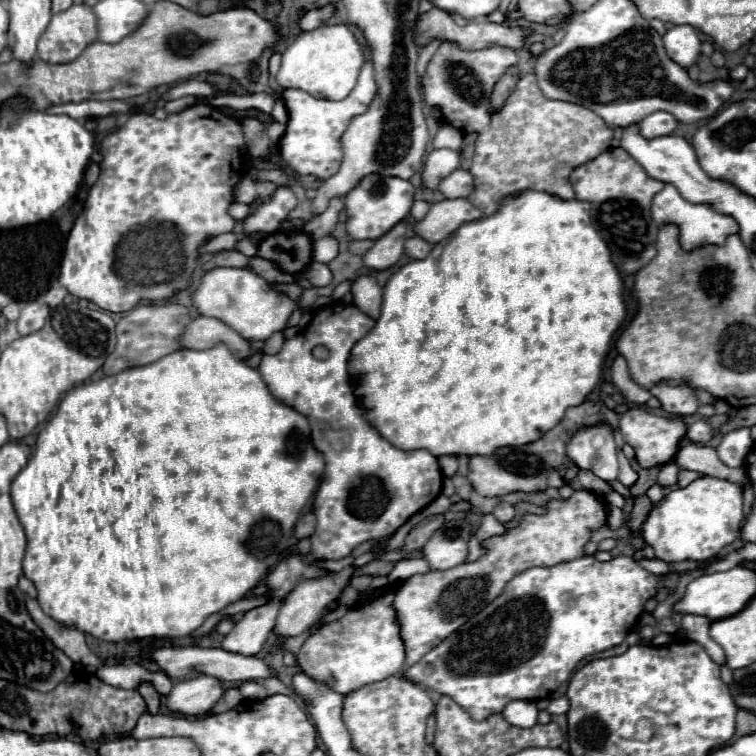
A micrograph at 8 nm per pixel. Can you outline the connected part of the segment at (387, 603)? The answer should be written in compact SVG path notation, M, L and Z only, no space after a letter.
M393 591L381 597L371 597L371 601L365 601L355 609L351 607L341 619L311 633L297 655L303 673L315 677L315 681L327 681L331 689L343 695L391 675L401 675L405 669L405 647L399 637L399 625L391 603Z

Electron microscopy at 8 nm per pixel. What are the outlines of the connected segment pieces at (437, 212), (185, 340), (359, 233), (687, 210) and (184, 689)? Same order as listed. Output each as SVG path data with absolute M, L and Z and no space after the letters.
M443 199L441 203L431 205L423 221L415 223L415 233L431 243L439 243L451 237L459 225L481 217L483 213L479 213L479 209L475 209L467 199Z
M195 317L189 325L185 335L181 337L181 345L187 349L211 349L215 345L227 345L237 359L245 359L251 351L249 341L243 339L237 331L213 317Z
M369 175L365 177L349 195L345 195L345 207L347 207L347 233L351 239L379 239L385 235L395 223L403 221L409 215L409 209L413 205L413 193L415 187L397 177L381 177L381 175Z
M665 185L663 191L653 197L651 215L659 227L663 225L679 227L683 249L699 249L699 245L723 245L723 241L727 241L731 233L739 233L739 223L733 217L715 211L713 205L685 201L673 185Z
M199 675L195 679L179 681L167 695L167 709L185 717L209 711L223 695L225 687L219 679Z

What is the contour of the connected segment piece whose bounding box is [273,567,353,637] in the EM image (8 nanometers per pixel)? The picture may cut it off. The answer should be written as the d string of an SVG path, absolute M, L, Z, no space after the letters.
M345 567L343 571L339 573L329 573L321 579L307 579L307 581L301 581L293 591L291 595L287 595L287 599L283 601L283 607L279 611L279 617L277 617L277 625L275 625L275 635L279 637L295 637L295 635L301 635L305 633L307 629L313 629L321 623L323 619L323 613L327 611L329 603L333 603L343 587L349 583L351 579L351 573L353 573L353 567Z

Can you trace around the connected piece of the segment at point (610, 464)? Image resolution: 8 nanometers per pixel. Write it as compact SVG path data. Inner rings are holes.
M607 423L579 429L567 445L567 457L579 469L587 469L603 481L619 479L617 445Z

